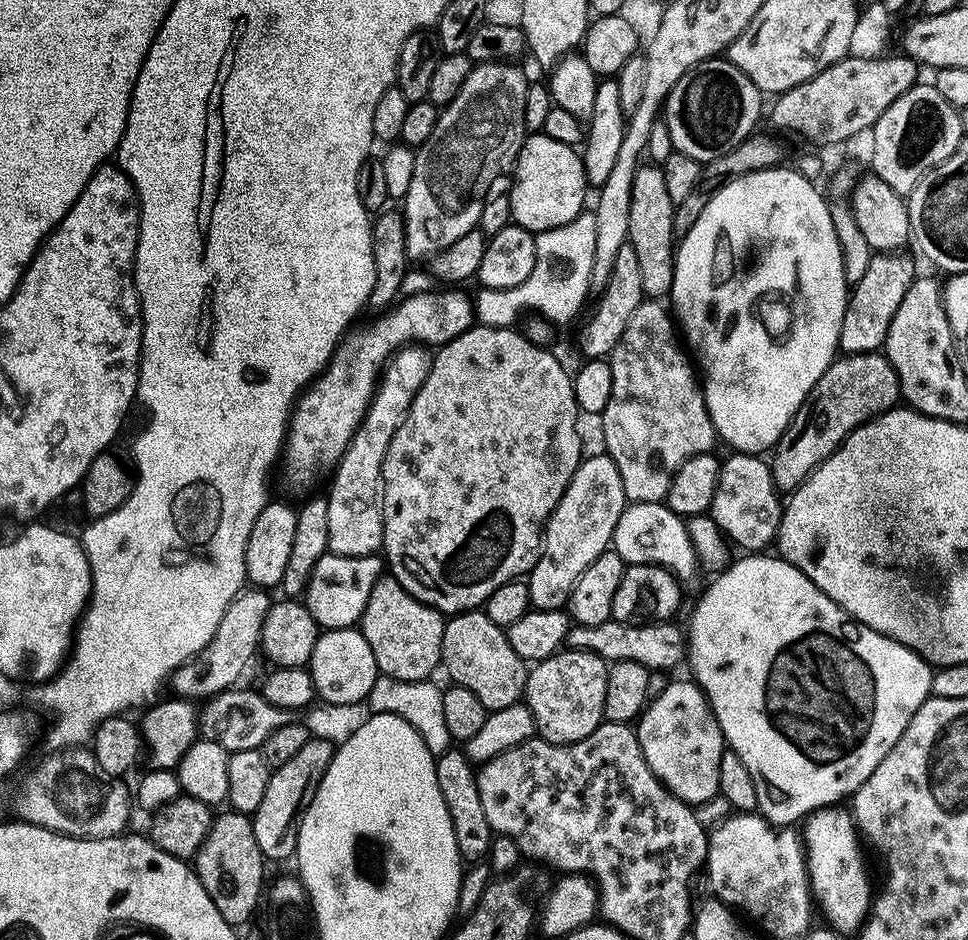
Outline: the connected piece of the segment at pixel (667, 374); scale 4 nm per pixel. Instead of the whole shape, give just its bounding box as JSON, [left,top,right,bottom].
[602,299,718,504]

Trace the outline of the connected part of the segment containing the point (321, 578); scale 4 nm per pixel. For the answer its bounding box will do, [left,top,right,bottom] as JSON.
[306,555,386,632]

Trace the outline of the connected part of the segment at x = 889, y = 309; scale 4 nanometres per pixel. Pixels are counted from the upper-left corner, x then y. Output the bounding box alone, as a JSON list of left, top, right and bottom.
[841,254,918,356]

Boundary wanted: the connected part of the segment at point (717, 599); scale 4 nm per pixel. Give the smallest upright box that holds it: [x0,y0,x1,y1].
[690,555,934,830]

